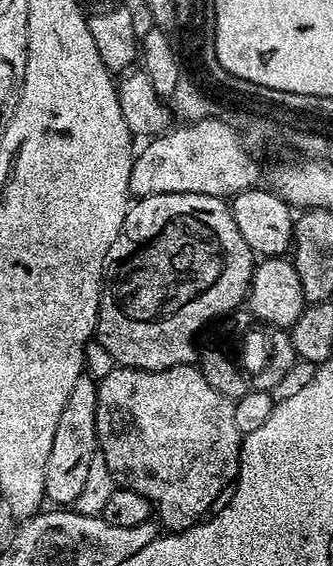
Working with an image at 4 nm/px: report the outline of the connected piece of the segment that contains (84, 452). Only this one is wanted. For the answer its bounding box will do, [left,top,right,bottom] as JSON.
[44,374,99,505]

